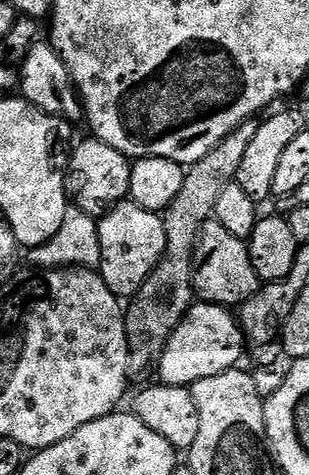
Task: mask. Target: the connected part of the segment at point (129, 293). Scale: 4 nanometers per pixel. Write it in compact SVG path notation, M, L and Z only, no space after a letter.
M122 201L114 203L96 222L102 250L99 266L101 279L111 293L119 297L132 297L163 257L163 249L167 245L164 218L158 212L143 209L135 202Z

